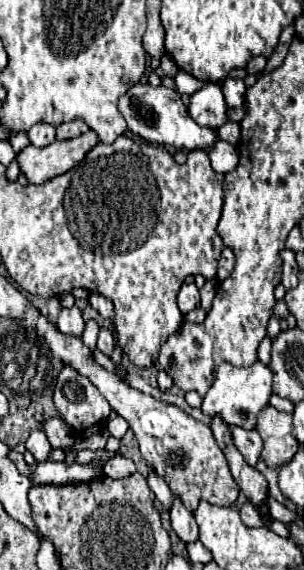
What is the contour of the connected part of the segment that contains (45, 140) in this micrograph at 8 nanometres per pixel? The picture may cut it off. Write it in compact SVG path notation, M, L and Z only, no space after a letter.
M36 123L30 131L28 131L30 143L36 147L46 147L50 143L56 141L56 127L50 123Z

